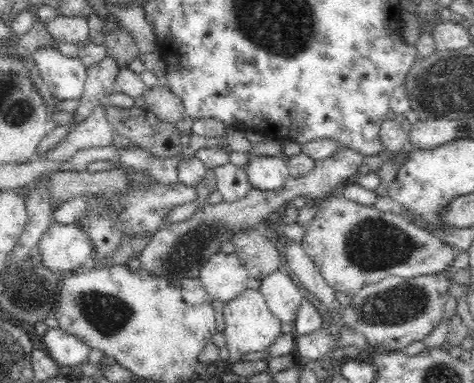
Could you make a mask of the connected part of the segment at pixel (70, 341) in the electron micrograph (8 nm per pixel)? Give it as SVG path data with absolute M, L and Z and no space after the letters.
M49 328L43 335L43 341L51 358L64 367L84 363L90 351L83 340L59 328Z

